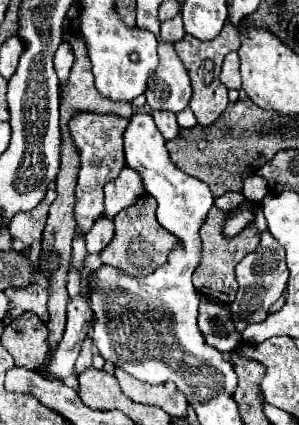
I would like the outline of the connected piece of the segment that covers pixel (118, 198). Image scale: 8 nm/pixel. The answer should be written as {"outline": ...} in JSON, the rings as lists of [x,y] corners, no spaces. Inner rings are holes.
{"outline":[[[124,167],[116,181],[104,187],[106,201],[104,201],[104,217],[114,219],[122,209],[134,205],[140,195],[144,195],[142,179],[130,167]]]}

